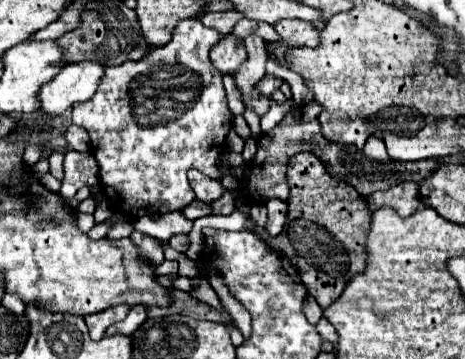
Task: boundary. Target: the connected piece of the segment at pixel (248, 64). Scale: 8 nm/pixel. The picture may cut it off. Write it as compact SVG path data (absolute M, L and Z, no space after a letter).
M250 35L244 39L246 51L248 51L248 59L238 67L238 73L234 73L234 85L240 91L240 99L244 103L244 107L252 109L258 117L266 115L270 109L270 101L264 101L266 97L262 97L256 89L258 81L266 75L266 47L262 37Z

